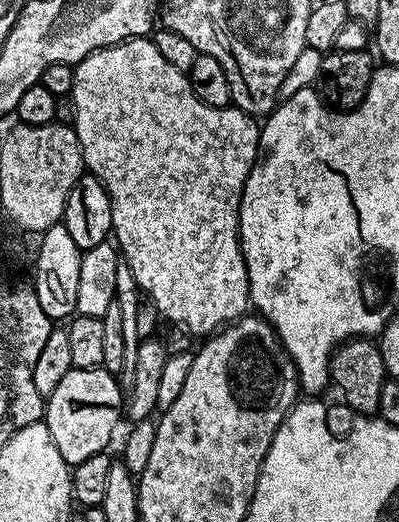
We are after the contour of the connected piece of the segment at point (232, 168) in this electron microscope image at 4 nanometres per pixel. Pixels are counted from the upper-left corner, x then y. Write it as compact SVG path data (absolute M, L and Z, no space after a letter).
M149 37L130 39L123 43L116 43L114 47L99 49L88 55L82 63L76 64L73 72L75 81L72 96L78 109L75 130L81 146L81 155L85 159L88 174L94 175L107 189L113 210L112 234L115 236L115 243L123 256L123 261L131 269L131 273L135 273L138 288L157 306L157 314L162 320L187 325L187 329L191 329L195 337L208 337L220 331L222 327L234 323L251 307L247 265L241 252L241 240L237 233L237 226L239 225L241 194L253 168L253 163L257 159L257 144L261 142L258 120L232 105L227 107L203 105L203 101L199 101L199 97L195 97L191 89L188 74L175 69L171 61L166 61L163 53L155 49L152 38Z

